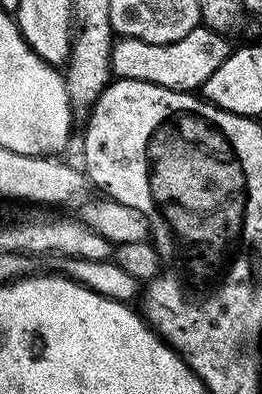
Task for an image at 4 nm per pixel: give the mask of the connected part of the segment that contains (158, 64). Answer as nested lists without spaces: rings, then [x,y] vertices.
[[[206,25],[195,26],[182,40],[170,44],[150,44],[137,38],[117,37],[112,44],[110,64],[116,78],[142,80],[165,86],[171,90],[196,92],[203,87],[204,81],[214,76],[215,70],[222,65],[230,53],[229,39],[223,34],[214,32]]]

